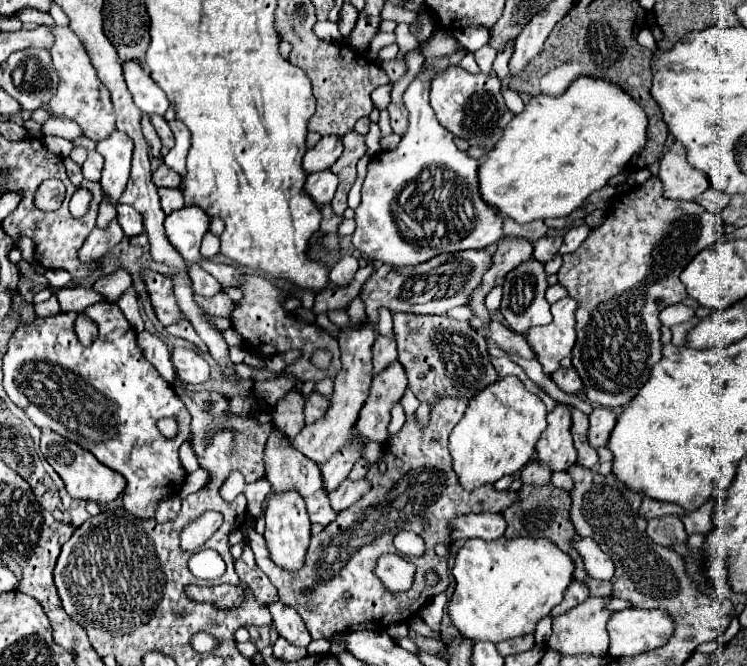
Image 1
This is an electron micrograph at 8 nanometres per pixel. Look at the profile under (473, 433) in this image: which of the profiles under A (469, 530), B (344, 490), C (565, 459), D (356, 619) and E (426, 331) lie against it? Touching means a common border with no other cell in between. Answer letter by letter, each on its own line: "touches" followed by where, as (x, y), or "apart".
A: apart
B: apart
C: touches (540, 435)
D: touches (451, 457)
E: touches (484, 388)

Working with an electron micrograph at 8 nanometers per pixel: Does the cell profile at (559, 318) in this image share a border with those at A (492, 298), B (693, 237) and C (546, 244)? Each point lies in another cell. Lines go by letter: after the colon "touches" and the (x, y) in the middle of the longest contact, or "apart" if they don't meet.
A: apart
B: touches (575, 322)
C: apart

